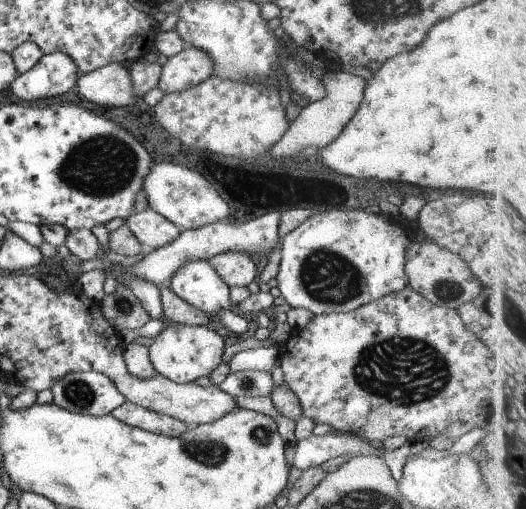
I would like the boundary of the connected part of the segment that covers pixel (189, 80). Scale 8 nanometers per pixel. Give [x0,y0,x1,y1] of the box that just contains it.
[157,47,213,93]

